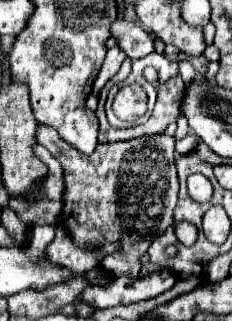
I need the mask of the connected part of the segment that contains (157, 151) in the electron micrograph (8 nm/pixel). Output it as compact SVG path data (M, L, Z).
M39 126L37 142L41 142L63 166L65 172L65 192L63 192L63 214L59 216L57 224L61 224L77 244L85 246L99 246L103 242L123 242L123 252L115 256L103 258L101 266L105 266L113 276L139 276L141 256L147 252L151 240L173 226L173 208L177 204L177 168L175 168L175 140L171 136L145 136L127 142L111 142L111 144L97 144L91 156L85 156L63 142L53 128Z

